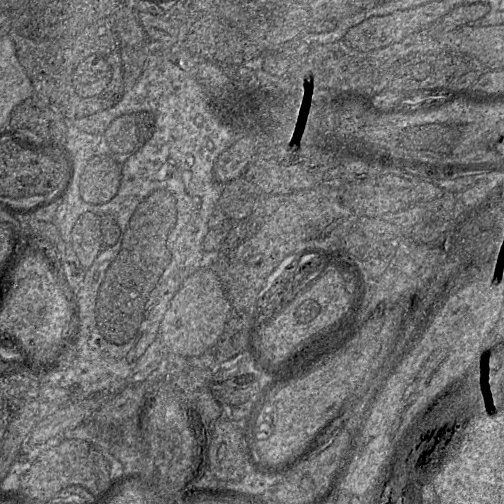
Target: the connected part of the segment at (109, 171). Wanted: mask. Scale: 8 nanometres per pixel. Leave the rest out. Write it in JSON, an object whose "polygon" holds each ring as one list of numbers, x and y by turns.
{"polygon":[[96,154,80,178,80,195,89,204,112,200,121,184,121,165,111,154]]}

